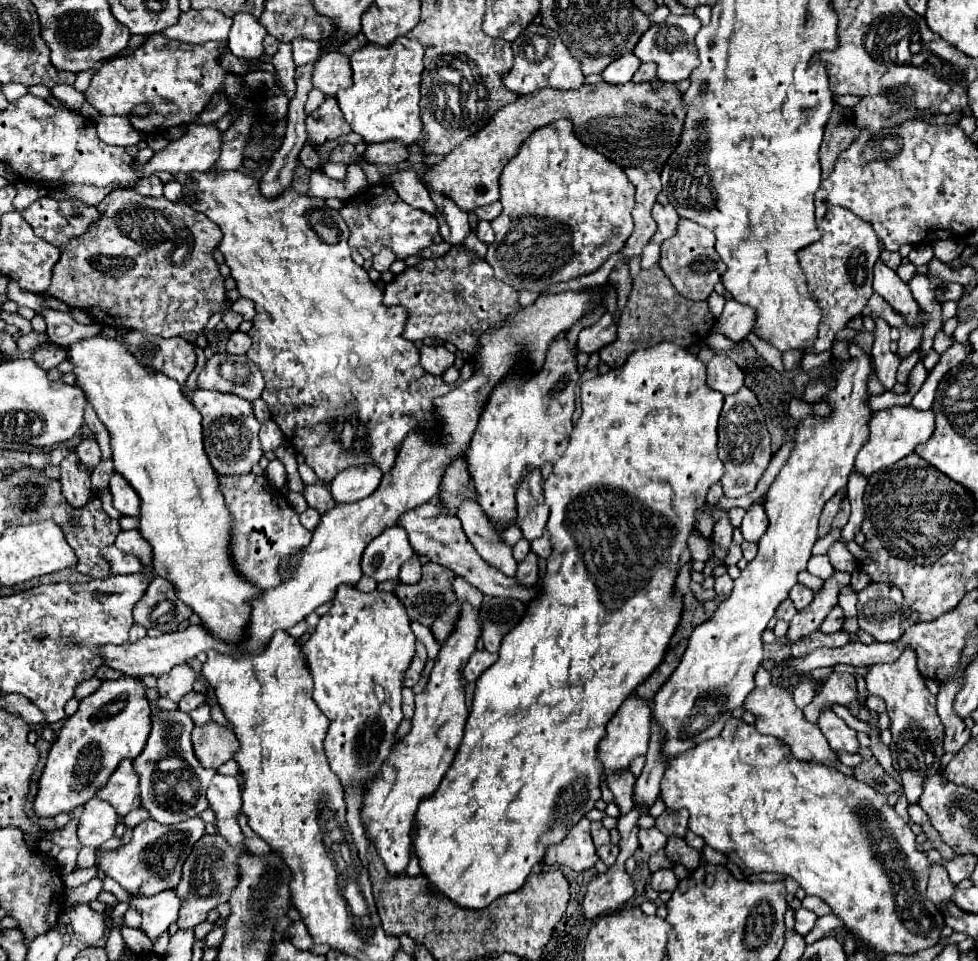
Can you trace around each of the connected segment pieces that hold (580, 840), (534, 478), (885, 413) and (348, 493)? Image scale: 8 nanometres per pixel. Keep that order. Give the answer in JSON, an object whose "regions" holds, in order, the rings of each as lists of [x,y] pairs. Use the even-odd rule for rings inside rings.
{"regions":[[[[582,817],[560,843],[550,845],[544,855],[546,865],[568,865],[574,871],[586,871],[594,867],[596,861],[598,855],[590,839],[590,821],[586,817]]],[[[540,469],[530,471],[524,477],[516,491],[516,513],[518,513],[518,527],[522,535],[532,541],[544,533],[548,521],[548,505],[544,501],[542,491],[542,473]]],[[[900,405],[874,411],[868,423],[870,423],[870,439],[866,447],[858,453],[856,463],[854,463],[854,471],[864,477],[870,477],[874,471],[882,467],[890,467],[892,463],[904,459],[906,455],[914,451],[918,443],[926,443],[934,431],[932,411],[916,411],[912,407],[900,407]]],[[[348,467],[340,471],[330,483],[332,497],[336,503],[356,503],[380,485],[382,471],[374,467]]]]}

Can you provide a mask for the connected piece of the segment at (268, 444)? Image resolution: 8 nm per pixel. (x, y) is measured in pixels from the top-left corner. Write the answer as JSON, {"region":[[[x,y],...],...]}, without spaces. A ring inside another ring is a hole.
{"region":[[[266,421],[260,429],[260,445],[262,445],[262,451],[274,451],[280,447],[280,443],[284,441],[284,435],[282,431],[278,429],[278,425],[274,421]]]}

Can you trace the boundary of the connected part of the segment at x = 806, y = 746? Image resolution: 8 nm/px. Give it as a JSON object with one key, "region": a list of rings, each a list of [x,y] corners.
{"region":[[[770,685],[766,689],[754,689],[748,697],[746,697],[746,703],[744,707],[748,711],[752,711],[756,715],[756,729],[758,733],[764,733],[764,735],[772,735],[776,737],[778,741],[790,745],[790,751],[792,755],[796,755],[796,759],[802,759],[802,761],[814,761],[818,765],[824,765],[828,769],[838,769],[840,765],[840,759],[838,755],[832,751],[832,747],[828,745],[826,737],[822,735],[822,731],[816,727],[816,723],[810,723],[802,709],[798,709],[792,701],[792,693],[788,693],[786,689],[780,689],[776,685]]]}

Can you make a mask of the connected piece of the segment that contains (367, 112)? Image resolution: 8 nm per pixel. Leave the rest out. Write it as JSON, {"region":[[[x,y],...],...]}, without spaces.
{"region":[[[398,37],[390,47],[368,43],[350,55],[354,85],[336,93],[346,123],[364,143],[402,141],[406,147],[416,143],[422,133],[420,121],[420,75],[424,69],[422,45],[408,37]]]}

